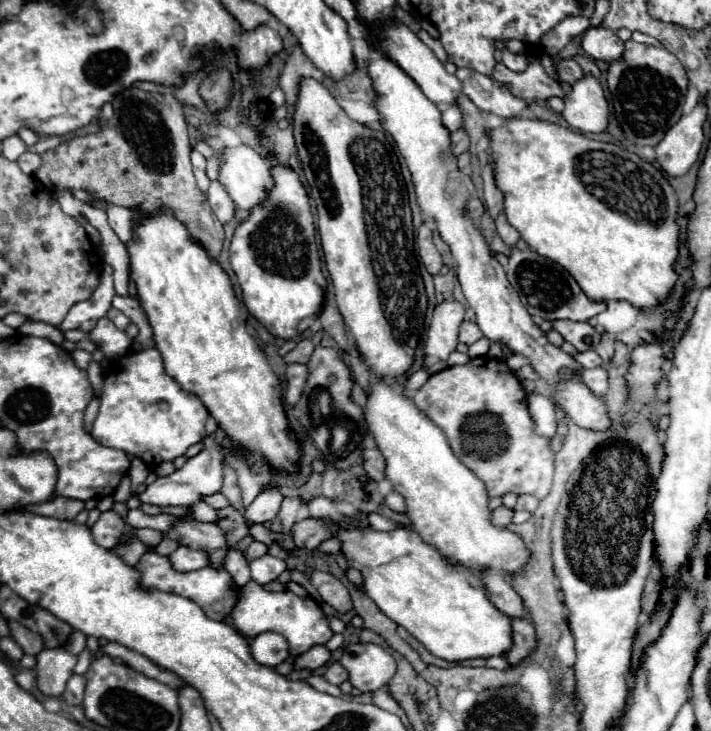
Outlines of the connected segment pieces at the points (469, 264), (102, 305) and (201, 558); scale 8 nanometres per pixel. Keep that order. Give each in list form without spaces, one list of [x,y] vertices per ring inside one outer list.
[[[376,48],[370,50],[368,74],[372,78],[374,90],[378,92],[376,108],[382,116],[382,126],[386,132],[392,134],[400,154],[404,156],[412,172],[412,182],[416,186],[416,198],[418,198],[418,206],[422,214],[434,220],[442,240],[452,250],[452,256],[458,266],[458,280],[460,280],[462,292],[470,308],[476,312],[476,324],[480,326],[484,336],[492,342],[504,342],[516,354],[524,354],[526,358],[530,358],[530,364],[534,366],[534,370],[552,388],[548,398],[556,400],[564,408],[564,412],[572,416],[572,420],[578,426],[592,428],[592,430],[606,430],[610,426],[606,406],[602,404],[598,396],[594,396],[584,386],[580,378],[556,384],[558,368],[566,366],[566,368],[576,370],[578,364],[574,362],[570,354],[550,344],[544,332],[532,322],[528,310],[522,306],[516,290],[508,282],[504,268],[492,258],[484,236],[474,226],[474,222],[462,214],[468,194],[474,190],[474,184],[470,176],[466,176],[464,172],[456,168],[456,158],[450,152],[450,132],[442,126],[440,110],[436,108],[436,104],[430,102],[422,94],[418,84],[404,70],[400,70],[392,60],[388,60]]]
[[[104,266],[102,274],[100,274],[100,284],[94,290],[94,294],[88,300],[78,302],[68,312],[68,316],[64,318],[64,322],[62,322],[60,328],[62,330],[80,328],[84,332],[90,332],[96,326],[96,322],[106,316],[108,308],[112,306],[114,294],[116,292],[114,292],[114,286],[112,286],[112,268],[110,266]]]
[[[180,548],[172,552],[168,560],[176,572],[192,572],[208,566],[208,556],[200,550],[190,550],[190,548]]]

